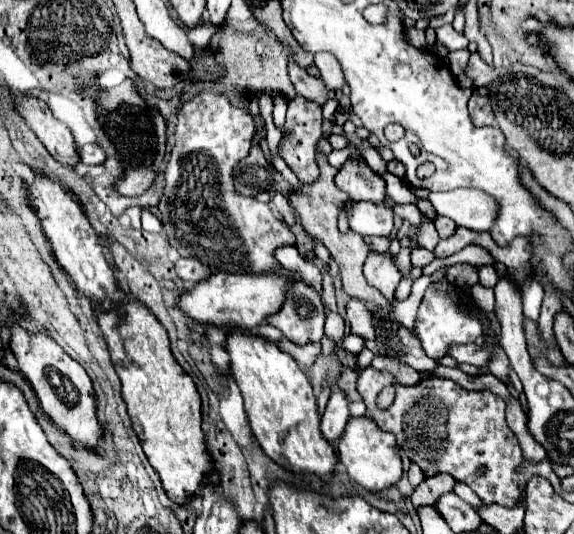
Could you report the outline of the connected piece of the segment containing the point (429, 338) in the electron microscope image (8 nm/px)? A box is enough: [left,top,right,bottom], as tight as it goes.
[415,286,483,360]

